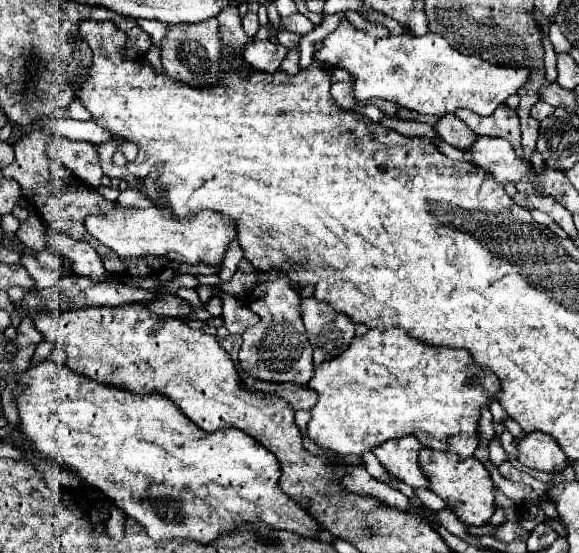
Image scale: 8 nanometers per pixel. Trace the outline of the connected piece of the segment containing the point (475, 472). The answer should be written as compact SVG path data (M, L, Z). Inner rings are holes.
M421 448L419 450L419 466L429 480L429 490L441 496L447 502L447 508L453 510L461 522L467 526L483 526L495 512L493 504L493 480L487 472L487 468L475 460L475 458L465 458L461 460L457 454L451 452L435 452L431 448Z

